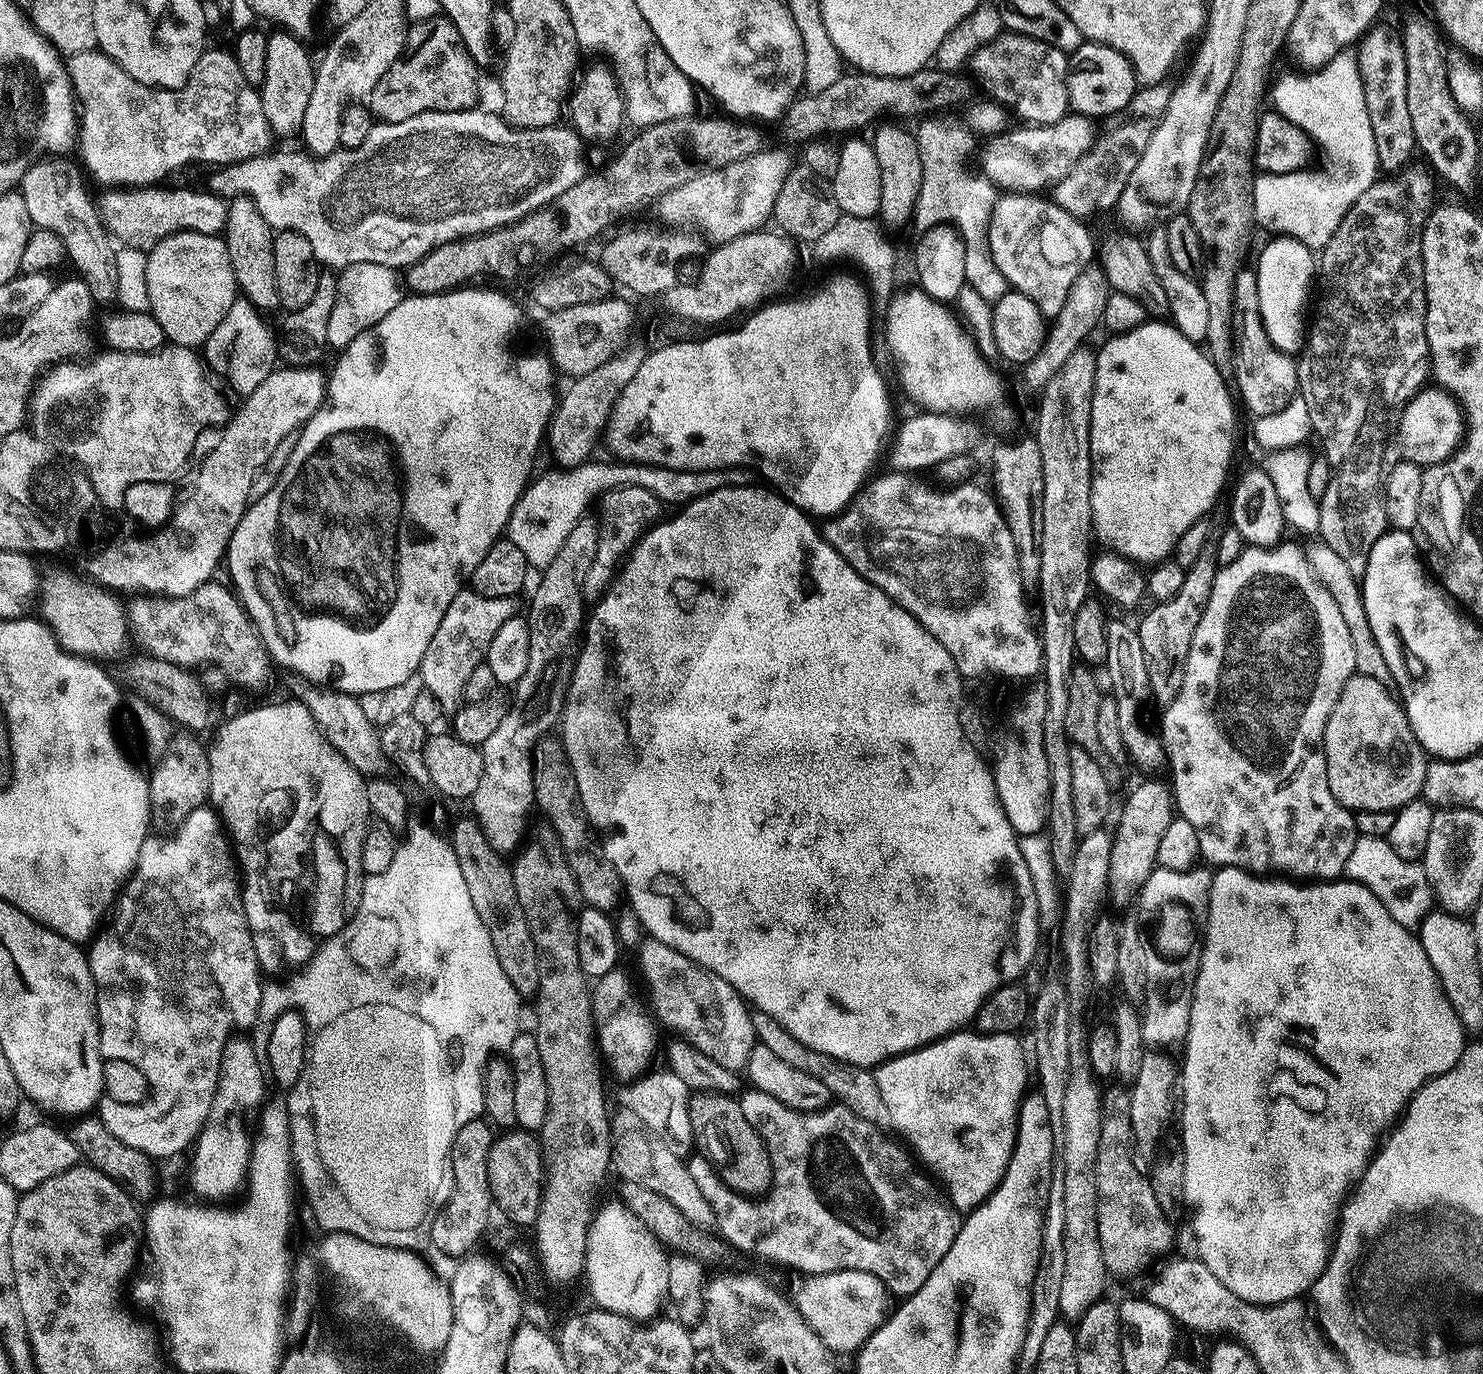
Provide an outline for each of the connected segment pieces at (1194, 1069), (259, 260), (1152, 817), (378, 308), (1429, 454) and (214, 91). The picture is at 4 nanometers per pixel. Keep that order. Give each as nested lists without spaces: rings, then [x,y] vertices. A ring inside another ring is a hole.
[[[1220,868],[1212,877],[1212,889],[1208,891],[1208,915],[1202,925],[1202,943],[1200,946],[1200,965],[1196,981],[1192,987],[1192,1005],[1190,1006],[1190,1026],[1188,1038],[1182,1045],[1184,1051],[1184,1069],[1178,1072],[1178,1088],[1184,1091],[1184,1105],[1178,1108],[1178,1124],[1180,1120],[1180,1136],[1184,1139],[1182,1151],[1186,1166],[1186,1190],[1184,1191],[1185,1205],[1190,1209],[1192,1216],[1192,1232],[1196,1235],[1195,1255],[1206,1266],[1210,1266],[1210,1274],[1226,1286],[1238,1298],[1251,1304],[1281,1304],[1287,1300],[1303,1297],[1315,1284],[1322,1270],[1328,1265],[1330,1241],[1333,1239],[1337,1223],[1340,1219],[1341,1207],[1349,1195],[1350,1186],[1355,1185],[1361,1174],[1368,1168],[1368,1161],[1372,1159],[1382,1137],[1400,1119],[1409,1100],[1428,1080],[1446,1074],[1460,1060],[1466,1047],[1466,1033],[1458,1014],[1454,1014],[1454,1006],[1450,1006],[1450,998],[1442,990],[1442,982],[1438,982],[1438,974],[1434,974],[1434,966],[1430,966],[1430,958],[1426,958],[1426,950],[1422,950],[1417,933],[1410,928],[1403,928],[1394,918],[1390,918],[1390,910],[1366,890],[1358,882],[1341,878],[1327,882],[1297,882],[1292,878],[1273,878],[1268,874],[1247,872],[1245,868]]]
[[[237,196],[228,206],[228,226],[223,237],[230,254],[230,266],[234,266],[234,278],[239,295],[249,300],[261,313],[269,314],[281,307],[278,281],[274,279],[274,230],[258,214],[258,206],[249,196]]]
[[[1144,780],[1128,798],[1120,814],[1120,822],[1114,827],[1114,839],[1110,850],[1108,878],[1113,889],[1135,893],[1150,878],[1156,867],[1158,841],[1170,826],[1176,812],[1176,801],[1171,787],[1160,780]]]
[[[358,262],[343,269],[338,276],[334,310],[330,310],[330,322],[326,325],[329,349],[342,350],[350,346],[358,334],[382,322],[382,318],[386,318],[386,314],[390,314],[390,310],[394,310],[401,299],[402,280],[397,269],[382,266],[378,262]]]
[[[1425,386],[1412,397],[1410,403],[1404,408],[1404,413],[1400,419],[1398,444],[1399,447],[1404,447],[1404,452],[1402,452],[1403,459],[1413,460],[1421,466],[1431,466],[1450,460],[1454,453],[1457,452],[1457,449],[1460,448],[1465,436],[1466,416],[1462,411],[1460,401],[1439,386]]]
[[[209,47],[198,58],[198,62],[194,66],[190,78],[184,83],[184,87],[174,89],[158,88],[153,90],[147,88],[142,82],[130,78],[130,74],[126,74],[126,70],[119,68],[109,56],[104,55],[99,50],[83,52],[82,54],[74,54],[73,56],[67,57],[66,69],[71,91],[74,93],[77,101],[80,99],[80,106],[78,102],[78,148],[80,144],[80,156],[84,159],[82,168],[87,175],[89,172],[98,183],[108,184],[104,186],[152,186],[160,182],[160,179],[167,172],[176,172],[179,168],[186,167],[187,164],[212,164],[211,166],[237,164],[255,156],[263,156],[273,147],[271,144],[272,140],[274,141],[274,133],[270,122],[266,118],[266,114],[262,110],[260,93],[253,85],[246,82],[246,78],[238,66],[235,55],[231,51],[223,52],[220,48]]]

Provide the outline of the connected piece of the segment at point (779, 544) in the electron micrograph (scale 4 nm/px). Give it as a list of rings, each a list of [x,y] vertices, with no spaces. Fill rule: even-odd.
[[[741,482],[741,483],[739,483],[739,484],[737,484],[737,485],[735,485],[735,486],[725,486],[725,487],[723,487],[723,488],[719,488],[719,489],[718,489],[718,490],[714,490],[714,491],[713,491],[713,492],[707,492],[707,493],[706,493],[706,494],[705,494],[705,495],[704,495],[704,496],[700,496],[700,497],[698,497],[698,498],[697,498],[697,500],[690,500],[690,501],[688,501],[688,503],[687,503],[687,504],[685,504],[685,505],[683,505],[683,507],[681,507],[681,508],[680,508],[680,509],[679,509],[679,512],[680,512],[680,516],[676,516],[676,517],[674,517],[674,518],[673,518],[673,520],[667,520],[667,518],[664,518],[664,519],[661,519],[661,520],[660,520],[660,521],[659,521],[659,522],[657,522],[657,523],[655,523],[655,524],[653,524],[653,525],[652,525],[652,527],[651,527],[651,528],[649,528],[649,529],[648,529],[648,531],[647,531],[647,532],[645,532],[645,533],[644,533],[644,535],[643,535],[643,536],[641,536],[641,538],[640,538],[640,540],[639,540],[639,541],[638,541],[638,542],[637,542],[637,543],[636,543],[636,544],[635,544],[635,546],[634,546],[634,547],[632,547],[632,550],[631,550],[631,552],[629,552],[629,553],[628,553],[628,555],[627,555],[627,557],[626,557],[626,559],[625,559],[625,560],[624,560],[624,561],[623,561],[623,563],[621,563],[621,564],[620,564],[620,565],[619,565],[619,568],[618,568],[618,571],[617,571],[617,573],[616,573],[616,575],[615,575],[615,576],[613,576],[613,578],[612,578],[612,583],[611,583],[611,584],[609,584],[609,585],[608,585],[608,587],[607,587],[607,588],[605,588],[605,589],[604,589],[604,591],[603,591],[603,593],[602,593],[602,595],[601,595],[601,596],[600,596],[600,597],[599,597],[599,599],[597,599],[597,600],[596,600],[596,601],[595,601],[595,603],[593,603],[593,604],[596,604],[596,603],[597,603],[597,604],[596,604],[596,605],[594,605],[594,606],[593,606],[593,608],[592,608],[592,605],[591,605],[591,608],[590,608],[590,611],[589,611],[589,612],[588,612],[588,613],[587,613],[587,616],[586,616],[586,623],[585,623],[585,625],[584,625],[584,631],[583,631],[583,633],[582,633],[582,643],[581,643],[581,645],[580,645],[580,653],[578,653],[578,654],[577,654],[577,656],[576,656],[576,665],[575,665],[575,666],[574,666],[574,674],[573,674],[573,675],[572,675],[572,681],[570,681],[570,683],[569,683],[569,684],[568,684],[568,695],[567,695],[567,696],[565,696],[565,698],[564,698],[564,714],[563,714],[563,717],[562,717],[562,719],[561,719],[561,721],[560,721],[560,723],[559,723],[559,725],[558,725],[558,732],[559,732],[559,735],[560,735],[560,736],[561,736],[561,737],[562,737],[562,739],[563,739],[563,741],[564,741],[564,749],[565,749],[565,750],[566,750],[566,758],[567,758],[567,759],[568,759],[568,761],[569,761],[569,762],[570,762],[570,772],[572,772],[572,773],[573,773],[573,774],[574,774],[574,782],[575,782],[575,783],[576,783],[576,785],[577,785],[577,786],[578,786],[578,794],[579,794],[579,795],[580,795],[580,801],[581,801],[581,802],[582,802],[582,806],[583,806],[583,807],[584,807],[584,813],[586,813],[586,815],[587,815],[587,816],[588,816],[588,823],[589,823],[589,825],[591,825],[591,827],[592,827],[592,828],[593,828],[593,829],[596,829],[596,830],[598,830],[598,832],[599,832],[599,828],[600,828],[600,832],[601,832],[601,833],[600,833],[600,832],[599,832],[599,835],[600,835],[600,836],[601,836],[601,837],[602,837],[602,847],[603,847],[603,849],[604,849],[604,853],[605,853],[605,854],[606,854],[606,858],[607,858],[607,859],[608,859],[608,860],[609,860],[609,862],[610,862],[610,863],[612,863],[612,865],[613,865],[613,866],[614,866],[614,870],[618,870],[618,874],[619,874],[619,875],[620,875],[620,882],[621,882],[621,885],[622,885],[622,888],[623,888],[623,891],[624,891],[624,892],[625,892],[625,893],[626,893],[626,900],[629,900],[629,902],[630,902],[630,903],[632,903],[632,904],[629,904],[629,905],[630,905],[630,910],[631,910],[631,912],[632,912],[632,913],[634,913],[634,915],[635,915],[635,916],[637,916],[637,918],[639,918],[639,920],[640,920],[640,927],[641,927],[641,929],[643,929],[643,931],[644,931],[644,932],[645,932],[645,933],[647,933],[647,935],[648,935],[648,936],[649,936],[649,937],[651,937],[651,939],[653,939],[653,940],[657,940],[657,941],[658,941],[658,942],[662,942],[662,943],[663,943],[663,944],[665,944],[665,945],[666,945],[666,946],[670,946],[670,947],[671,947],[671,948],[673,948],[673,949],[674,949],[674,950],[678,950],[678,954],[686,954],[686,958],[690,958],[690,959],[691,959],[691,960],[692,960],[692,961],[694,961],[694,962],[695,962],[695,963],[696,963],[696,964],[701,964],[701,965],[702,965],[702,966],[703,966],[703,968],[705,968],[705,969],[706,969],[706,970],[710,970],[710,971],[711,971],[711,972],[713,972],[713,973],[714,973],[714,974],[718,974],[718,978],[722,978],[722,979],[723,979],[723,980],[724,980],[724,981],[726,981],[726,982],[727,982],[727,983],[728,983],[728,984],[729,984],[729,985],[730,985],[730,986],[734,986],[734,990],[735,990],[735,991],[736,991],[736,992],[737,992],[737,994],[738,994],[738,995],[740,995],[740,996],[743,996],[743,997],[744,997],[744,999],[745,999],[745,1001],[747,1001],[747,1003],[748,1003],[748,1004],[749,1004],[749,1005],[751,1005],[751,1007],[752,1007],[752,1008],[753,1008],[753,1009],[755,1009],[755,1011],[757,1011],[757,1012],[761,1012],[761,1013],[762,1013],[762,1014],[770,1014],[770,1018],[774,1018],[774,1022],[782,1022],[782,1026],[786,1026],[786,1030],[790,1030],[790,1034],[794,1034],[794,1038],[798,1038],[798,1042],[802,1042],[802,1043],[803,1043],[803,1044],[805,1044],[805,1045],[806,1045],[806,1046],[810,1046],[810,1050],[818,1050],[818,1051],[819,1051],[819,1052],[821,1052],[821,1053],[822,1053],[822,1054],[830,1054],[830,1058],[838,1058],[838,1059],[839,1059],[839,1060],[841,1060],[841,1061],[842,1061],[842,1062],[846,1062],[846,1063],[847,1063],[847,1064],[857,1064],[857,1065],[858,1065],[858,1067],[859,1067],[859,1068],[866,1068],[866,1069],[871,1069],[871,1068],[872,1068],[872,1067],[873,1067],[873,1066],[875,1066],[875,1065],[877,1065],[877,1064],[882,1064],[882,1063],[884,1063],[884,1061],[885,1061],[885,1060],[891,1060],[891,1059],[892,1059],[892,1057],[894,1057],[894,1056],[900,1056],[900,1055],[902,1055],[902,1054],[903,1054],[903,1052],[914,1052],[914,1051],[916,1051],[916,1049],[917,1049],[917,1048],[927,1048],[927,1047],[928,1047],[928,1045],[930,1045],[930,1044],[933,1044],[933,1043],[934,1043],[934,1041],[935,1041],[935,1040],[941,1040],[941,1039],[942,1039],[942,1038],[943,1038],[943,1037],[944,1037],[944,1036],[948,1036],[948,1035],[950,1035],[950,1034],[951,1034],[951,1032],[958,1032],[958,1031],[961,1031],[961,1029],[963,1029],[963,1028],[964,1028],[964,1027],[965,1027],[965,1026],[968,1026],[968,1025],[971,1025],[971,1024],[972,1024],[972,1023],[973,1023],[973,1021],[975,1021],[975,1019],[976,1019],[976,1011],[977,1011],[977,1010],[978,1010],[978,1009],[980,1009],[980,1007],[981,1007],[981,1006],[982,1006],[982,1002],[983,1002],[983,1001],[984,1001],[984,999],[986,999],[986,998],[987,998],[987,997],[988,997],[988,995],[990,995],[990,993],[991,993],[991,992],[993,992],[993,991],[994,991],[994,990],[998,990],[998,989],[999,989],[999,988],[1001,988],[1001,986],[1003,986],[1003,984],[1011,984],[1011,983],[1013,983],[1013,982],[1016,982],[1016,981],[1019,981],[1019,980],[1020,980],[1020,979],[1021,979],[1021,977],[1020,977],[1020,975],[1022,975],[1022,974],[1023,974],[1023,972],[1024,972],[1024,971],[1026,971],[1026,970],[1027,970],[1027,968],[1028,968],[1028,967],[1030,967],[1030,966],[1031,966],[1031,964],[1032,964],[1032,959],[1034,959],[1034,958],[1035,958],[1035,956],[1036,956],[1036,947],[1038,947],[1038,946],[1039,946],[1039,944],[1040,944],[1040,928],[1041,928],[1041,929],[1042,929],[1042,921],[1041,921],[1041,919],[1040,919],[1040,915],[1039,915],[1039,914],[1038,914],[1038,902],[1037,902],[1037,901],[1036,901],[1036,895],[1035,895],[1035,894],[1034,894],[1034,882],[1030,882],[1030,870],[1026,870],[1026,862],[1025,862],[1025,860],[1024,860],[1024,859],[1023,859],[1023,858],[1022,858],[1022,850],[1021,850],[1021,849],[1020,849],[1020,841],[1019,841],[1019,839],[1018,839],[1018,835],[1017,835],[1017,834],[1016,834],[1016,832],[1015,832],[1015,831],[1014,831],[1014,830],[1013,830],[1013,829],[1012,829],[1012,828],[1011,828],[1011,824],[1010,824],[1010,820],[1009,820],[1009,818],[1007,818],[1007,814],[1006,814],[1006,810],[1005,810],[1005,809],[1004,809],[1004,808],[1003,808],[1003,804],[1002,804],[1002,802],[1001,802],[1001,801],[1000,801],[1000,800],[999,800],[999,798],[998,798],[998,796],[997,796],[997,793],[996,793],[996,786],[995,786],[995,778],[994,778],[994,776],[993,776],[993,769],[992,769],[992,768],[991,768],[991,767],[990,767],[990,764],[989,764],[989,762],[988,762],[988,764],[987,764],[987,762],[986,762],[986,761],[984,761],[984,760],[983,760],[983,758],[982,758],[982,757],[980,757],[980,756],[983,756],[983,755],[982,755],[982,752],[981,752],[981,749],[978,749],[978,748],[975,748],[975,747],[974,747],[974,745],[972,745],[972,744],[971,744],[971,742],[970,742],[970,741],[969,741],[969,740],[968,740],[968,739],[967,739],[967,738],[966,738],[966,734],[962,734],[962,722],[961,722],[961,721],[960,721],[960,705],[961,705],[961,704],[963,704],[963,703],[964,703],[964,701],[965,701],[965,699],[966,699],[966,693],[964,693],[964,684],[965,684],[965,681],[964,681],[964,680],[963,680],[963,679],[962,679],[962,677],[961,677],[961,675],[960,675],[960,671],[959,671],[959,670],[958,670],[958,666],[957,666],[957,665],[956,665],[956,663],[955,663],[955,662],[954,662],[954,658],[950,658],[950,654],[949,654],[949,653],[948,653],[948,651],[947,651],[947,650],[946,650],[946,646],[942,646],[942,642],[938,642],[938,638],[934,638],[934,634],[930,634],[930,633],[929,633],[929,632],[928,632],[928,631],[927,631],[927,630],[926,630],[926,629],[924,629],[924,628],[923,628],[923,627],[922,627],[922,625],[920,625],[920,624],[919,624],[919,623],[918,623],[918,622],[917,622],[917,621],[916,621],[916,617],[914,617],[914,616],[912,616],[912,615],[910,615],[910,613],[908,613],[908,612],[907,612],[907,610],[906,610],[906,609],[904,609],[904,608],[903,608],[903,607],[902,607],[902,606],[898,606],[898,605],[897,605],[897,604],[895,604],[895,603],[894,603],[894,602],[893,602],[893,601],[892,601],[892,599],[890,599],[890,597],[889,597],[889,596],[888,596],[888,595],[886,595],[886,593],[885,593],[885,592],[883,592],[883,591],[882,591],[882,590],[878,590],[878,586],[874,586],[874,585],[873,585],[873,584],[872,584],[872,583],[871,583],[871,582],[870,582],[870,581],[869,581],[869,580],[867,580],[867,579],[866,579],[866,578],[862,578],[862,574],[858,574],[858,570],[854,570],[854,566],[850,566],[850,562],[846,562],[846,558],[842,558],[842,554],[838,554],[838,550],[834,550],[834,546],[830,546],[830,542],[829,542],[829,541],[828,541],[828,540],[826,540],[826,539],[825,539],[825,538],[824,538],[824,533],[823,533],[823,531],[821,531],[821,529],[820,529],[820,528],[819,528],[819,527],[817,527],[817,528],[815,528],[815,526],[814,526],[814,525],[812,525],[812,524],[815,524],[815,523],[814,523],[814,520],[813,520],[813,517],[811,517],[811,516],[809,516],[809,515],[808,515],[808,513],[807,513],[807,512],[804,512],[804,511],[803,511],[803,510],[802,510],[802,509],[800,509],[800,508],[799,508],[799,507],[798,507],[798,506],[794,506],[794,505],[793,505],[793,504],[792,504],[792,503],[790,503],[790,501],[788,501],[788,499],[786,499],[786,497],[785,497],[785,496],[782,496],[782,495],[780,495],[780,493],[779,493],[779,492],[777,492],[777,491],[775,491],[775,490],[773,490],[773,489],[772,489],[772,488],[771,488],[771,487],[768,487],[768,486],[763,486],[763,487],[764,487],[764,488],[751,488],[751,486],[750,486],[750,485],[748,485],[748,484],[747,484],[747,482]]]

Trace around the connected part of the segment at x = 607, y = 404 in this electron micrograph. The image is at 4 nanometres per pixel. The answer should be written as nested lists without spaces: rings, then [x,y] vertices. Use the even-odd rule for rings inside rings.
[[[613,358],[604,365],[586,374],[577,376],[571,381],[569,388],[563,389],[559,397],[558,405],[552,414],[552,423],[548,425],[546,433],[546,448],[552,451],[552,456],[557,460],[559,467],[564,470],[587,464],[593,459],[596,443],[600,435],[608,428],[608,419],[612,417],[612,411],[620,392],[630,382],[630,378],[636,376],[640,360],[620,360]]]

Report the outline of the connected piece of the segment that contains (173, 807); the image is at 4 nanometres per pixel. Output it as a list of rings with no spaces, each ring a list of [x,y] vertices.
[[[177,731],[164,751],[164,757],[155,761],[153,768],[156,769],[148,776],[148,797],[152,800],[152,808],[171,822],[186,819],[194,810],[205,807],[209,799],[210,758],[205,741],[199,738],[191,731]]]

